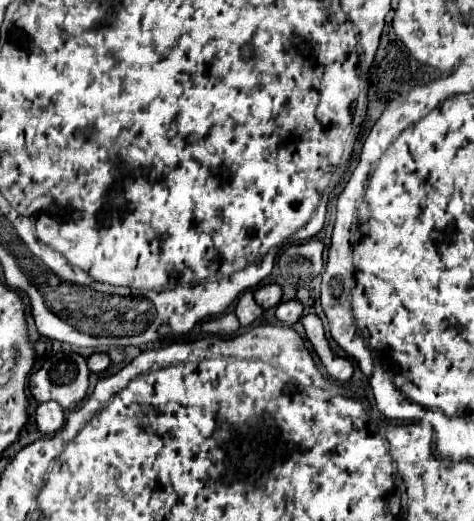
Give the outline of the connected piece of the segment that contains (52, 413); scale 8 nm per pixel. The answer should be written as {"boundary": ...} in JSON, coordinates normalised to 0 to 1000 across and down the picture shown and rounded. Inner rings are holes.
{"boundary":[[[91,772],[74,787],[74,814],[91,833],[116,833],[137,814],[133,783],[120,772]]]}

